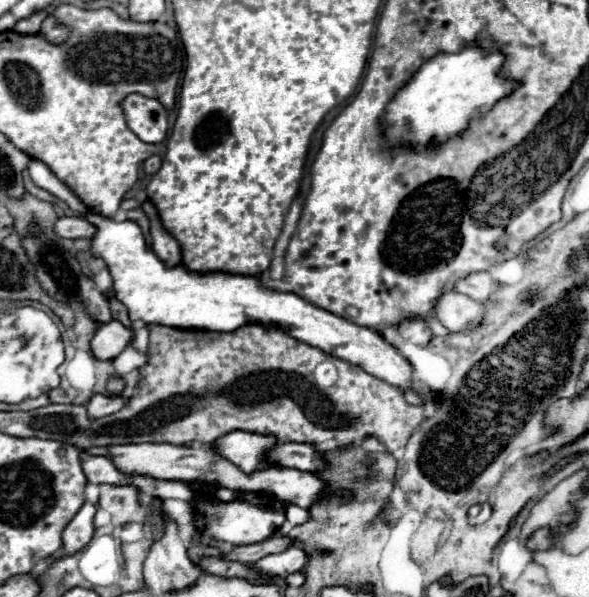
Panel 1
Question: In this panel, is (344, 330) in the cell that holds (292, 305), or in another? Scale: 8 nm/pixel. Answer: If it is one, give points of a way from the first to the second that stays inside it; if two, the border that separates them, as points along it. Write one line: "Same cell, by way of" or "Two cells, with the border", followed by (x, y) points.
Same cell, by way of (289, 314), (338, 337)

